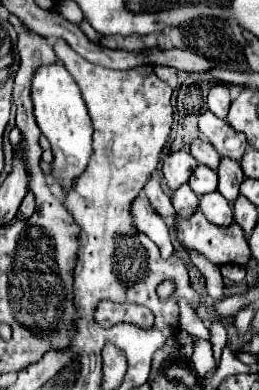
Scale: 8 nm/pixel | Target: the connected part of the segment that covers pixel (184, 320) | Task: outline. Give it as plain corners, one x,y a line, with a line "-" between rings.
185,298
178,299
178,306
180,308
180,329
185,330
192,336
210,341
211,334
209,329
190,307
188,300

